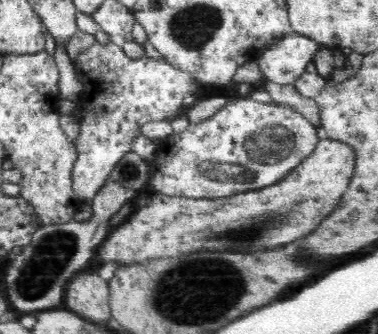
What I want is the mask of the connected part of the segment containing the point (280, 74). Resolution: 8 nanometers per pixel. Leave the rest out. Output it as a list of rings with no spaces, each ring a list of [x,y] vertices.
[[[298,33],[276,37],[270,46],[255,59],[261,69],[263,80],[280,85],[294,84],[306,71],[316,53],[324,46],[312,38]]]

